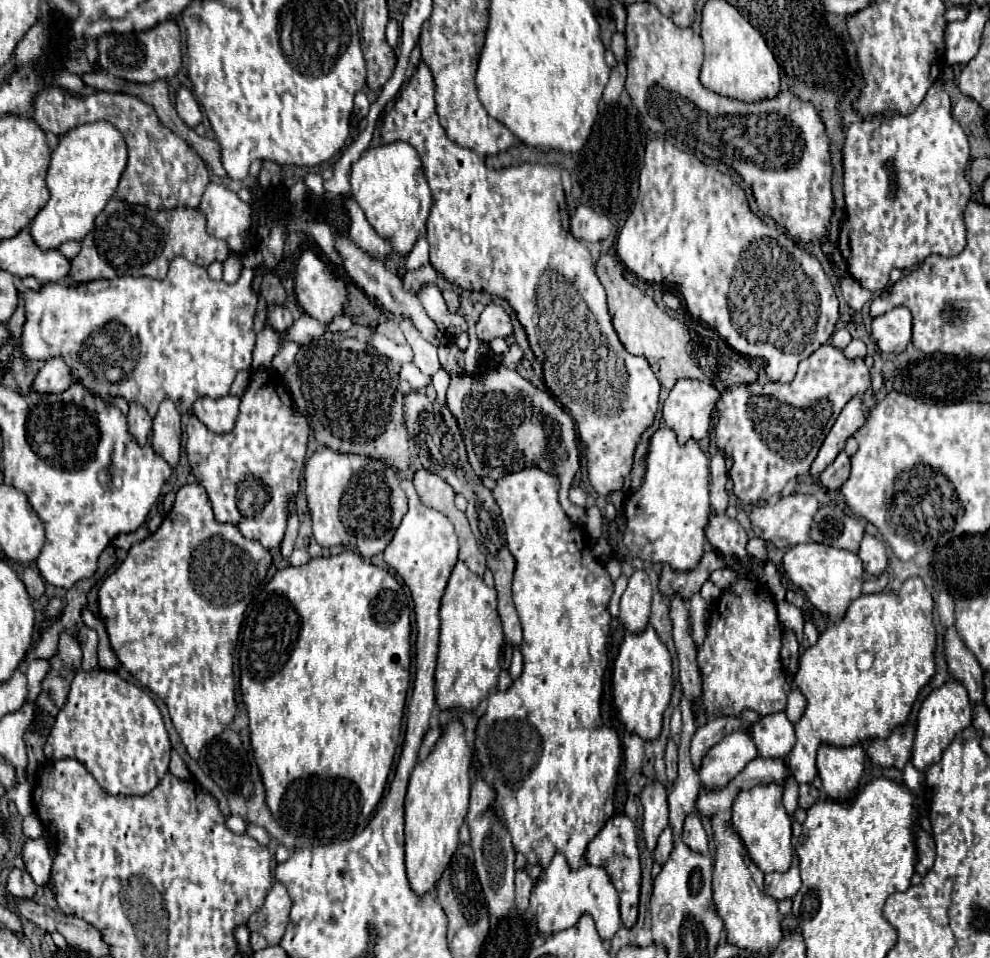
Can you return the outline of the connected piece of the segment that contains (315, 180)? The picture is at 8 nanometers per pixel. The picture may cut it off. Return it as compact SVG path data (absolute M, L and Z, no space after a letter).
M309 173L309 175L305 177L305 187L307 187L307 191L309 191L311 195L315 195L315 197L323 195L323 177L317 175L317 173Z

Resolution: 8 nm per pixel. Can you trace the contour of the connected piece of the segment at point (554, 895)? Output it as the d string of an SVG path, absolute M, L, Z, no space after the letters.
M555 855L551 865L535 881L535 887L531 891L531 911L537 919L537 929L541 933L557 933L569 929L585 913L593 917L597 933L603 941L613 939L613 935L621 927L619 895L615 887L611 887L607 873L601 867L591 865L583 865L579 871L571 871L563 855Z

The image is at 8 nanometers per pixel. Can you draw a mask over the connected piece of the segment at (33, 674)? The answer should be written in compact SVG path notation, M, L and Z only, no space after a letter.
M35 659L35 661L29 663L29 667L27 667L27 681L29 681L29 687L31 687L29 689L29 701L37 699L37 695L39 695L39 683L47 675L49 667L51 665L45 659Z

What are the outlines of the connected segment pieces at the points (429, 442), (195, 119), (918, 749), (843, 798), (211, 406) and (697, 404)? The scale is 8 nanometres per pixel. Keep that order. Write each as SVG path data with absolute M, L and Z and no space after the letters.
M411 391L405 395L405 423L407 423L407 435L417 451L417 463L423 469L439 475L443 481L447 481L455 489L455 493L467 499L467 519L471 523L471 529L473 529L473 535L477 539L481 553L487 557L487 567L493 571L493 577L495 577L495 589L497 589L497 599L499 599L497 609L503 621L505 639L511 645L519 645L521 643L521 623L519 623L515 605L511 601L511 579L515 571L515 559L509 553L507 543L505 543L505 525L499 515L499 505L495 503L491 489L483 485L481 477L469 465L467 449L465 449L457 419L453 417L447 405L439 405L427 393Z
M181 87L177 91L177 101L175 101L175 109L179 113L179 117L183 119L183 123L187 127L195 127L201 121L201 109L199 103L195 101L193 93L187 87Z
M949 679L943 687L933 689L927 695L927 699L923 701L919 715L917 715L917 735L915 735L913 757L911 757L911 763L915 765L915 769L927 771L933 763L937 763L941 759L943 751L955 739L955 735L971 725L971 719L973 719L971 701L969 701L965 687L959 681Z
M821 745L817 753L817 769L823 781L823 791L829 799L847 803L855 797L863 777L865 753L861 745L831 747Z
M225 395L219 399L203 397L195 401L193 415L197 415L199 421L203 421L215 433L229 433L235 427L239 415L239 403L241 397L235 395Z
M679 379L675 383L675 387L671 389L669 397L663 403L663 419L677 433L677 439L681 445L687 443L689 439L701 441L709 435L711 413L713 413L717 397L719 397L719 391L709 383L701 383L695 379Z

